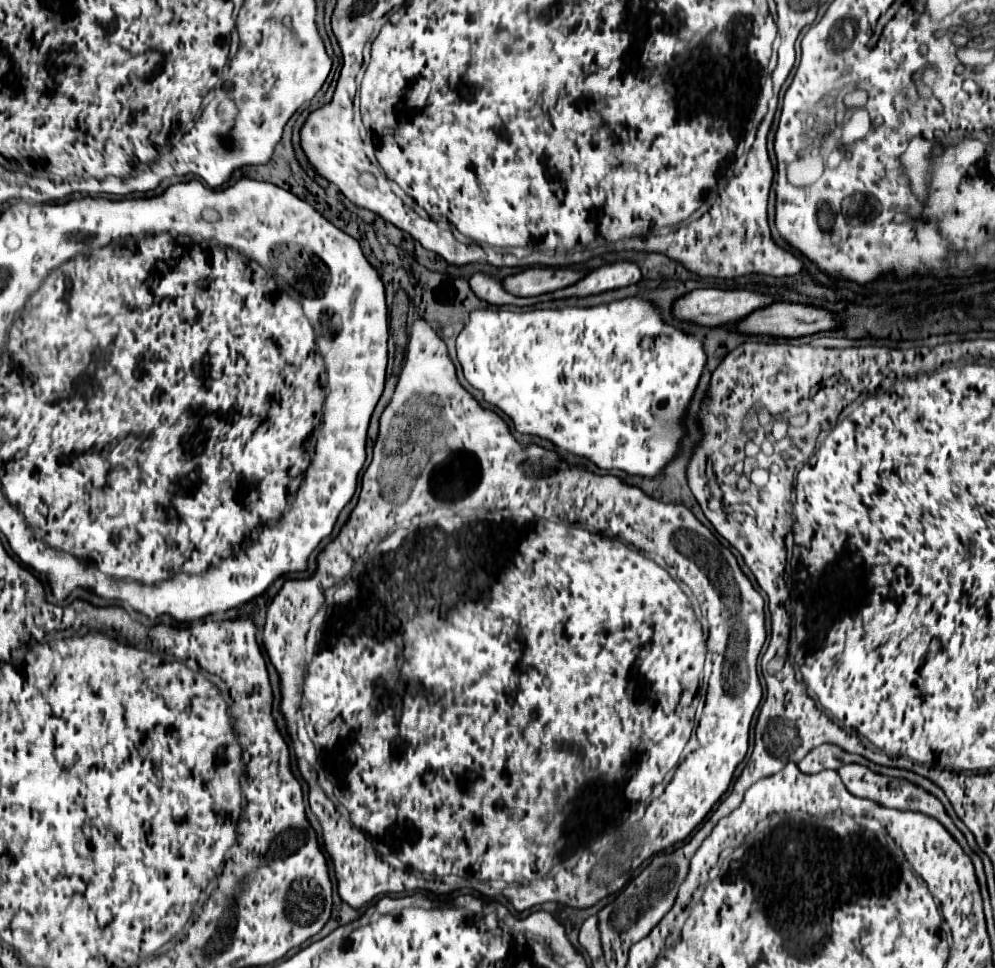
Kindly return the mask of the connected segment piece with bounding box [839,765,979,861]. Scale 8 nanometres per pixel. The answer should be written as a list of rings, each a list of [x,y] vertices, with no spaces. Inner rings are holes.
[[[843,765],[843,767],[839,767],[839,777],[841,777],[841,781],[843,781],[843,785],[847,787],[847,791],[851,793],[851,795],[855,795],[855,797],[863,797],[863,799],[871,799],[871,801],[877,801],[877,803],[881,803],[881,805],[885,805],[885,807],[893,807],[893,809],[909,809],[909,811],[919,811],[919,813],[925,813],[925,815],[931,815],[931,817],[935,817],[957,841],[959,841],[959,845],[963,847],[963,851],[969,855],[969,857],[973,857],[973,861],[979,861],[979,857],[969,849],[969,845],[967,845],[967,841],[965,841],[965,837],[961,835],[961,831],[953,825],[953,821],[947,817],[947,813],[945,813],[945,809],[943,809],[943,805],[931,795],[931,793],[927,793],[927,791],[923,791],[921,787],[917,787],[917,785],[913,785],[913,783],[909,783],[909,781],[905,781],[905,779],[895,779],[895,777],[885,777],[885,775],[877,775],[877,773],[873,773],[871,769],[867,769],[867,767],[863,767],[863,765]]]

